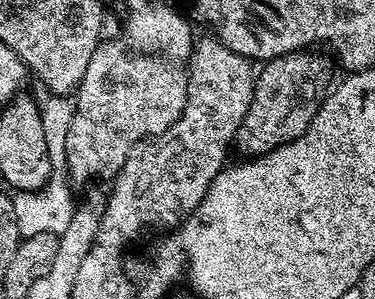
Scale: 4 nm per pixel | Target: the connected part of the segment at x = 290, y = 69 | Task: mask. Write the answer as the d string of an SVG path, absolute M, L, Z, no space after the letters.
M303 49L293 54L280 55L267 61L265 65L257 71L254 79L254 95L252 104L240 124L240 128L234 137L234 146L236 150L242 153L242 156L257 156L267 154L292 140L296 140L312 124L312 120L317 118L318 109L322 107L323 101L331 89L330 82L330 62L322 54L316 53L313 49Z

